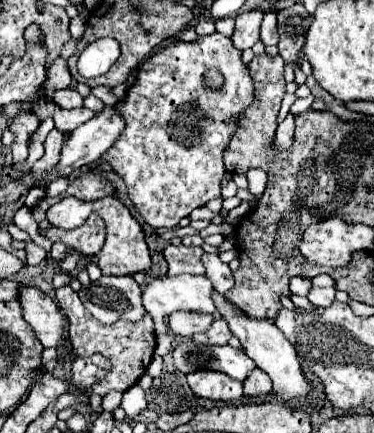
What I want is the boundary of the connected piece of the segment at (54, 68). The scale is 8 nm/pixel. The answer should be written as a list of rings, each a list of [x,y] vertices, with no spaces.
[[[57,58],[55,62],[49,64],[49,70],[47,70],[47,80],[45,84],[41,86],[39,90],[39,96],[41,98],[47,98],[51,100],[53,94],[57,90],[65,90],[71,86],[71,74],[69,74],[69,68],[67,68],[67,60],[65,58]]]

